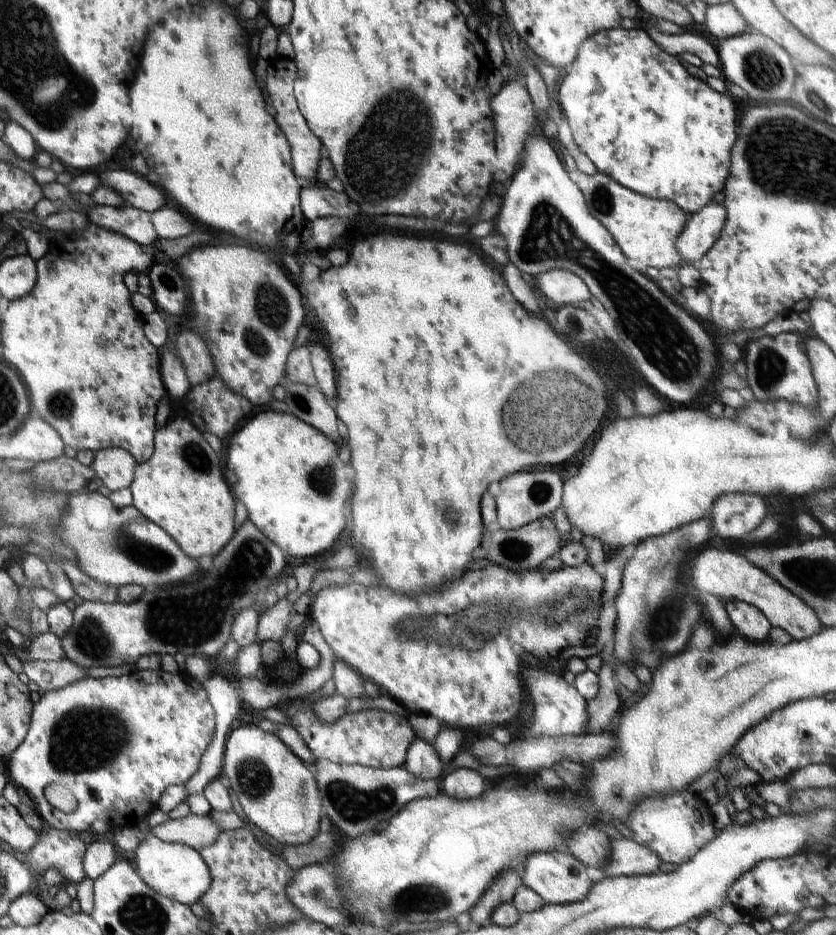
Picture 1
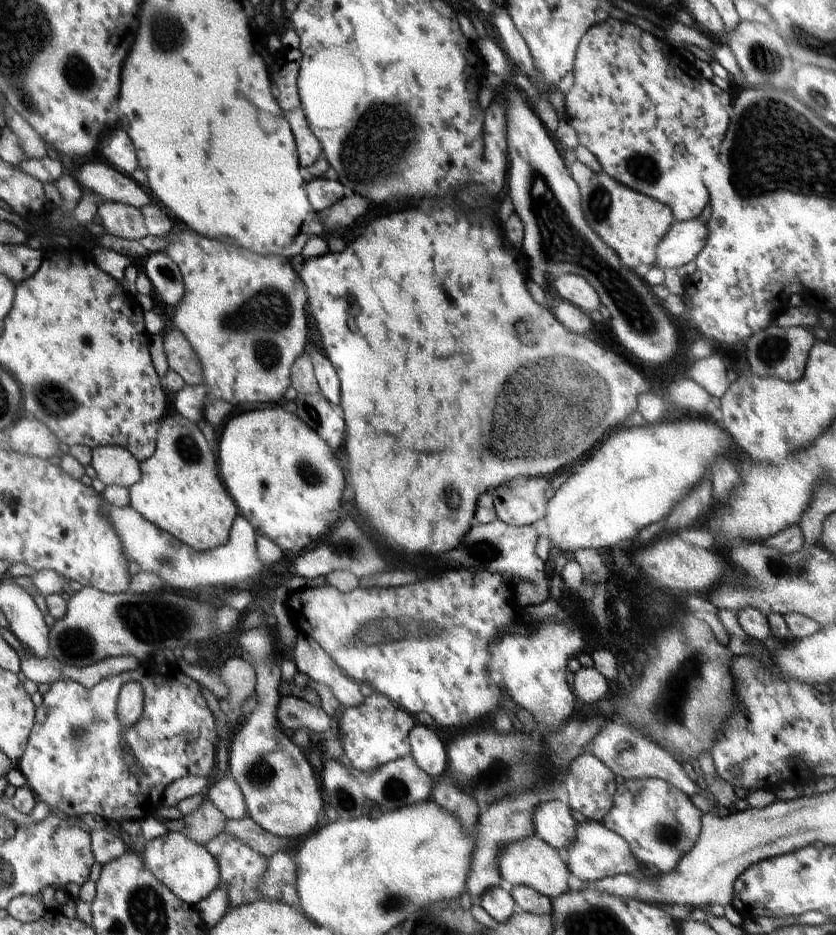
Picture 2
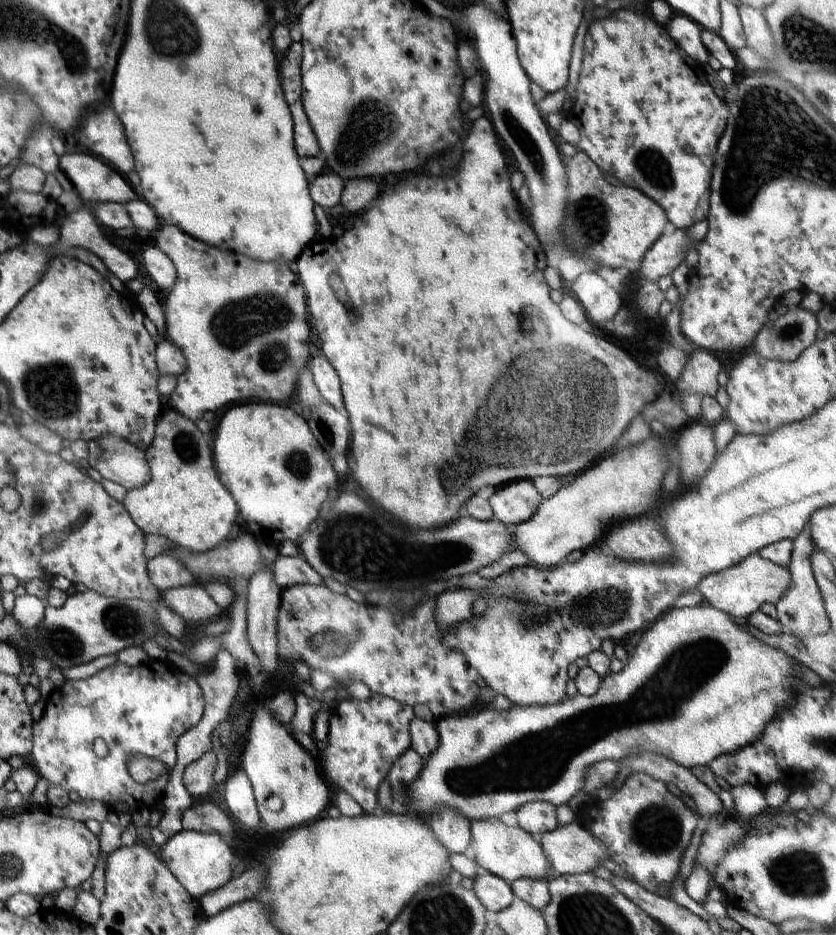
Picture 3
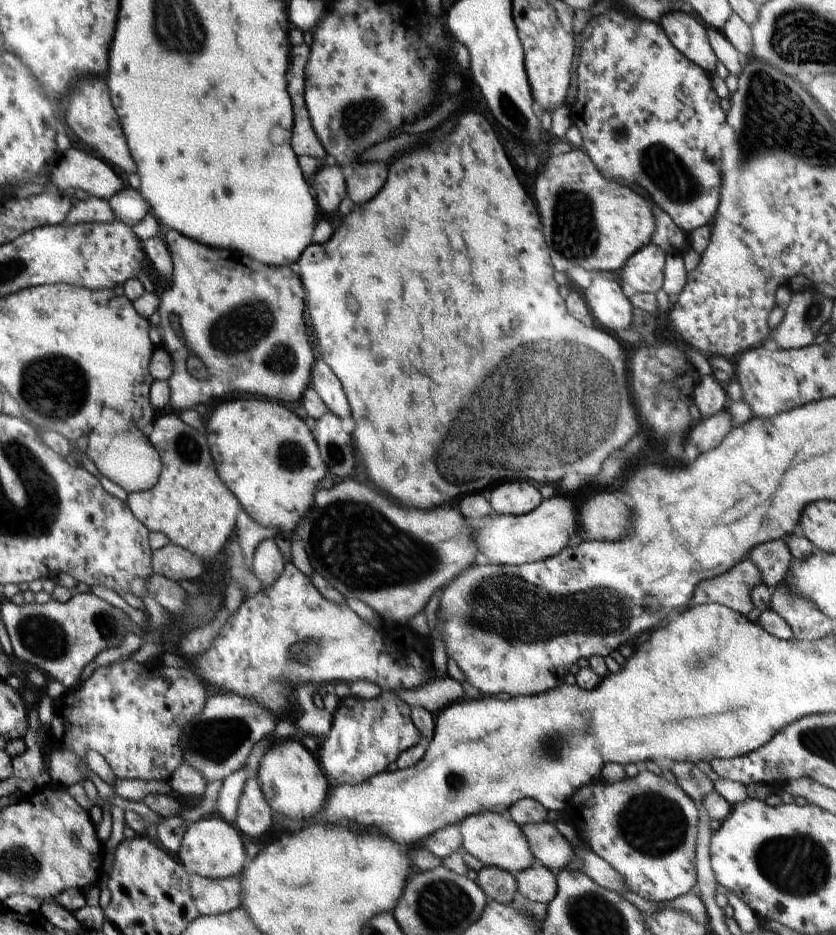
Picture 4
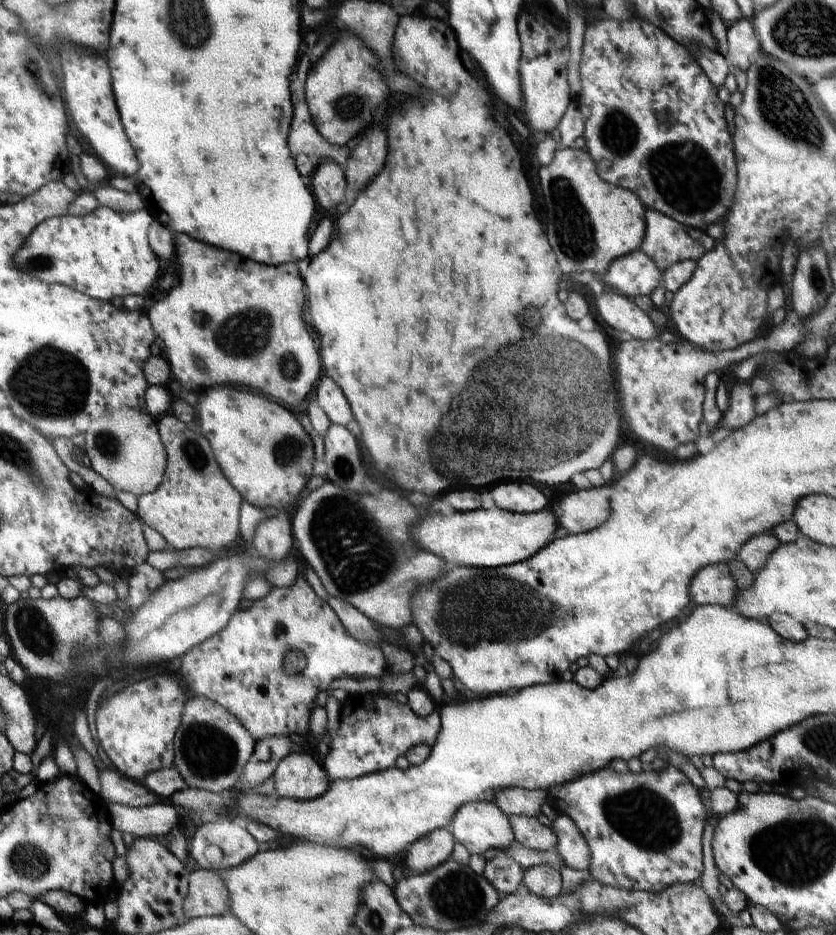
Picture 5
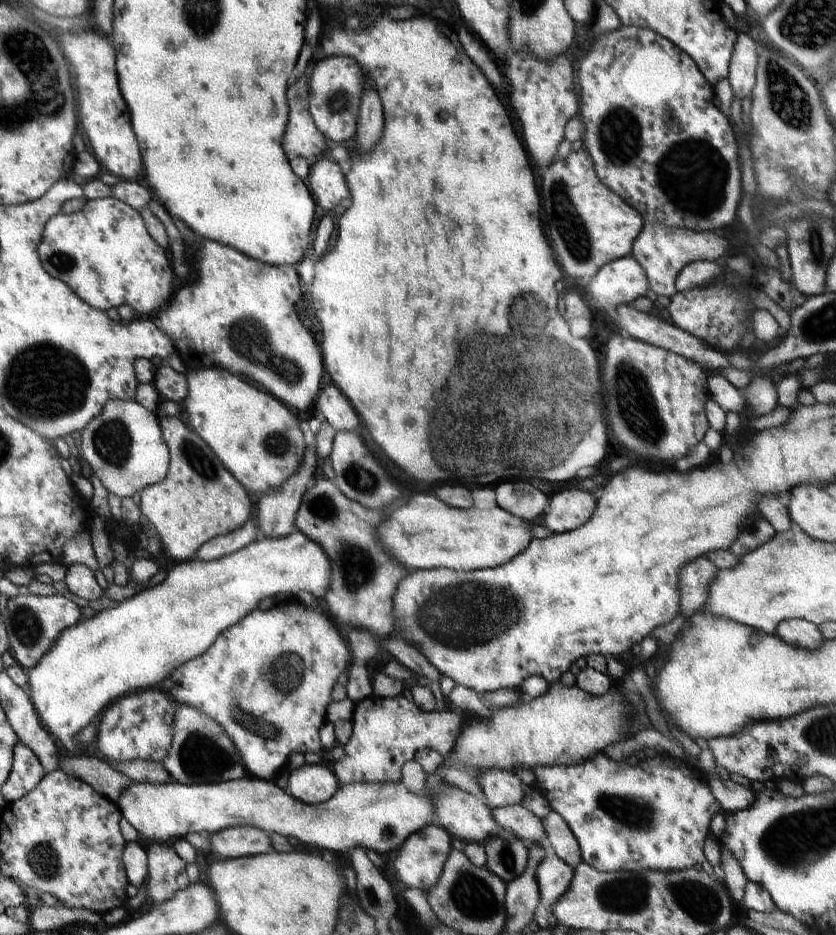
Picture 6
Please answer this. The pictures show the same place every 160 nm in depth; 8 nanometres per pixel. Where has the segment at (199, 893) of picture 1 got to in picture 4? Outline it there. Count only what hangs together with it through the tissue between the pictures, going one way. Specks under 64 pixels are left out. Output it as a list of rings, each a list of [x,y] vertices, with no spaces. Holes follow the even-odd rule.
[[[213,815],[189,823],[177,854],[189,876],[200,875],[205,879],[230,878],[240,875],[246,869],[248,857],[245,846],[245,837],[233,823]]]

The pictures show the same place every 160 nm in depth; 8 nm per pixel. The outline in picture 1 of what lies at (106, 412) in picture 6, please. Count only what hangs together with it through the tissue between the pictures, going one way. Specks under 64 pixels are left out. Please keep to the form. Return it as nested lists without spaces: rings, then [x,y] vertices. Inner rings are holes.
[[[111,447],[98,450],[94,454],[91,468],[97,474],[97,480],[110,491],[129,488],[134,481],[138,464],[126,450]]]

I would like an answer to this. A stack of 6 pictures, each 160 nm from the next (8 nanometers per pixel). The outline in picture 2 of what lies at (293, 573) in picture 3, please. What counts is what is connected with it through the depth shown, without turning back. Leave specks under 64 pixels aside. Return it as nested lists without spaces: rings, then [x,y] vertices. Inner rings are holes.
[[[102,502],[102,514],[110,520],[110,525],[116,530],[122,542],[122,552],[126,560],[130,563],[136,562],[140,566],[140,571],[158,574],[158,578],[162,578],[167,585],[167,590],[174,590],[174,588],[194,590],[194,588],[206,588],[206,586],[236,588],[238,582],[260,578],[266,568],[260,562],[262,558],[258,558],[256,551],[257,535],[248,520],[241,515],[234,520],[226,544],[213,550],[197,552],[194,548],[178,541],[172,534],[150,524],[130,506],[116,508],[112,504]]]

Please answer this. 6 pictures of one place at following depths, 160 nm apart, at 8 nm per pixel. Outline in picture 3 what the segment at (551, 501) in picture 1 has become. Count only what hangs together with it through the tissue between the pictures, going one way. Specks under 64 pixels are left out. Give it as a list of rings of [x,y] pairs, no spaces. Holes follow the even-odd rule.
[[[522,479],[501,486],[487,501],[500,522],[517,525],[534,516],[542,499],[531,480]]]

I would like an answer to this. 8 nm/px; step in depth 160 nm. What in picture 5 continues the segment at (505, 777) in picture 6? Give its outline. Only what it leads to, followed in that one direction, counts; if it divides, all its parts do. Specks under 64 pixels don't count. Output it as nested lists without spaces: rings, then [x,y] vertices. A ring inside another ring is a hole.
[[[509,788],[495,793],[493,803],[509,815],[526,815],[538,817],[542,804],[549,802],[549,794],[545,790],[529,791],[528,789]]]

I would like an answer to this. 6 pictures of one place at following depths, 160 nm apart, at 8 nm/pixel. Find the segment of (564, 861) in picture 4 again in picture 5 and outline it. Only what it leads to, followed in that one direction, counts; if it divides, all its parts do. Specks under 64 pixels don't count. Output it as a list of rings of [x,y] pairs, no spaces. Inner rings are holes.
[[[508,816],[515,840],[532,850],[555,850],[557,838],[551,827],[546,827],[536,817]]]

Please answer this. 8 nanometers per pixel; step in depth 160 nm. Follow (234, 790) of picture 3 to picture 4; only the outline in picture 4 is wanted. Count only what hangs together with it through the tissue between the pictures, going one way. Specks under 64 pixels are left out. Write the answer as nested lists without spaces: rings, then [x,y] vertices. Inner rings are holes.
[[[256,777],[245,780],[237,803],[234,825],[242,836],[258,838],[272,826],[272,809],[263,797]]]

